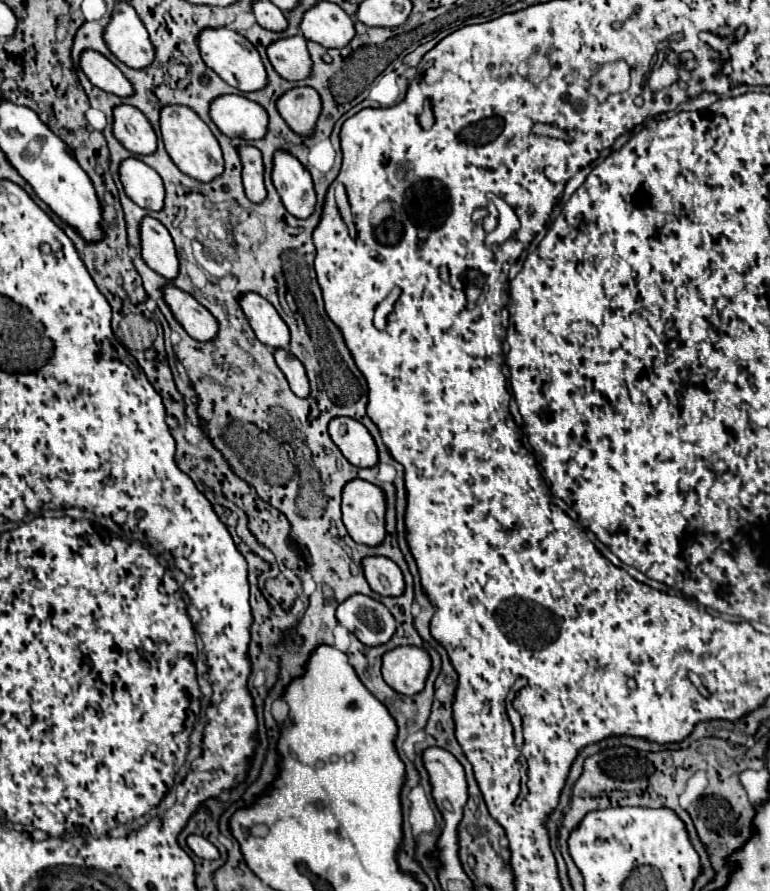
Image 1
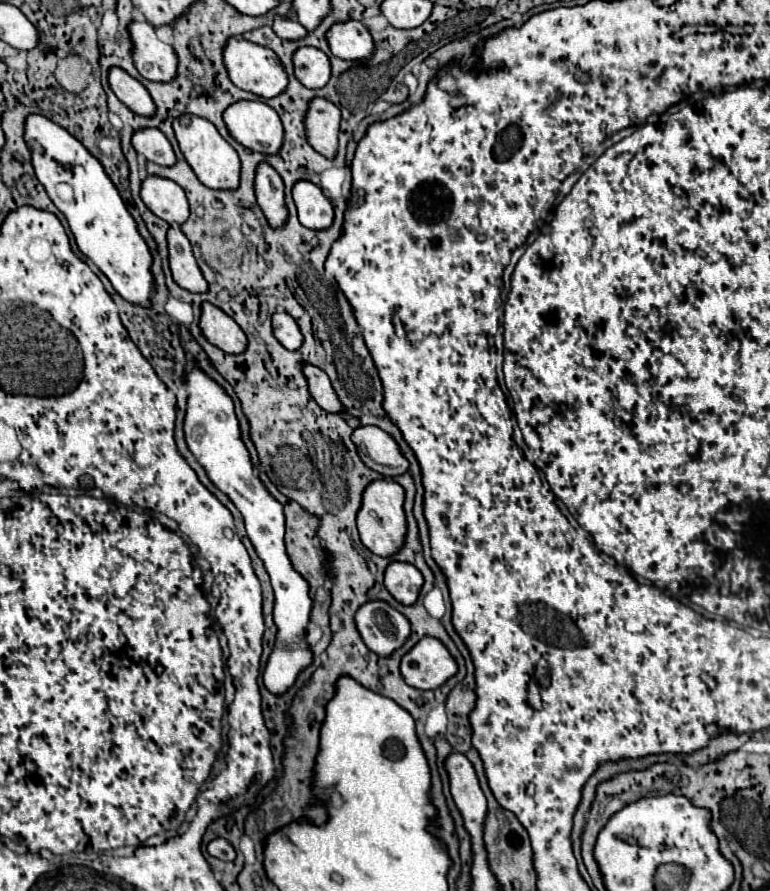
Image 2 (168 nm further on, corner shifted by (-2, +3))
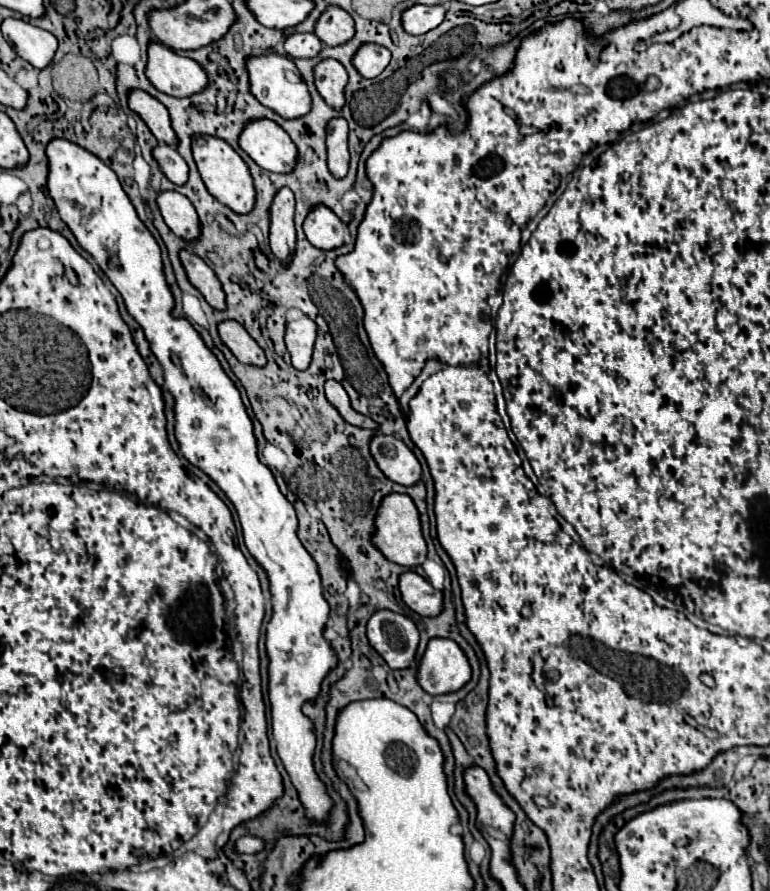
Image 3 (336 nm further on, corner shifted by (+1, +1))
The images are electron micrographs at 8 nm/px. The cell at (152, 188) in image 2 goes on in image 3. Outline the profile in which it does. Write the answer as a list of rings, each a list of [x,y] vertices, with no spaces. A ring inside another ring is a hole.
[[[160,191],[156,197],[156,205],[164,217],[164,223],[172,229],[176,237],[192,241],[200,235],[198,215],[190,199],[176,191]]]

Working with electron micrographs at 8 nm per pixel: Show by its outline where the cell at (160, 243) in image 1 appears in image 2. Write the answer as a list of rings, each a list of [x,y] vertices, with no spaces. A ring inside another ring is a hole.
[[[177,225],[169,229],[167,243],[169,243],[169,263],[171,263],[175,283],[191,293],[207,293],[209,283],[205,281],[193,257],[189,239],[183,235],[183,231]]]

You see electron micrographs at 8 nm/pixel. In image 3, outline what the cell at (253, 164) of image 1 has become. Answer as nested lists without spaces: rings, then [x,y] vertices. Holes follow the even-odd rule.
[[[282,187],[276,191],[270,205],[270,249],[282,263],[288,263],[294,245],[294,193],[288,187]]]

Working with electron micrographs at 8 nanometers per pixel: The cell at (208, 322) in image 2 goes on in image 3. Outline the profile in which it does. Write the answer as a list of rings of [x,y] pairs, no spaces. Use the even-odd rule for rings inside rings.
[[[222,321],[218,323],[218,335],[222,343],[236,355],[240,363],[258,365],[262,367],[266,363],[264,351],[256,345],[256,341],[246,333],[246,329],[236,321]]]

